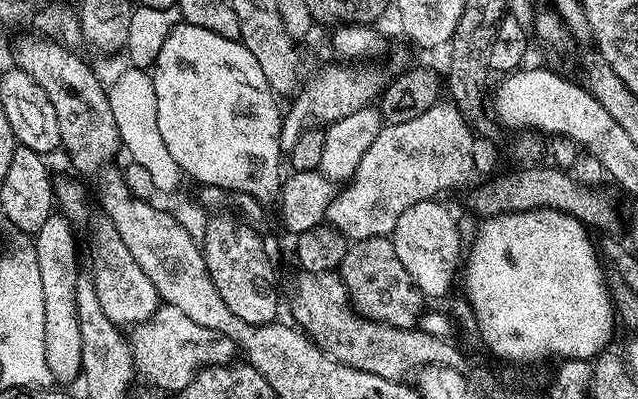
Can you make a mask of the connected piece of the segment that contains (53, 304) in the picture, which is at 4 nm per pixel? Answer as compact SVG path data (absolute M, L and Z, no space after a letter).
M53 211L50 219L34 234L38 271L42 271L42 297L46 307L46 361L57 382L72 381L81 376L82 331L76 310L76 284L82 269L76 262L74 222L63 212Z

